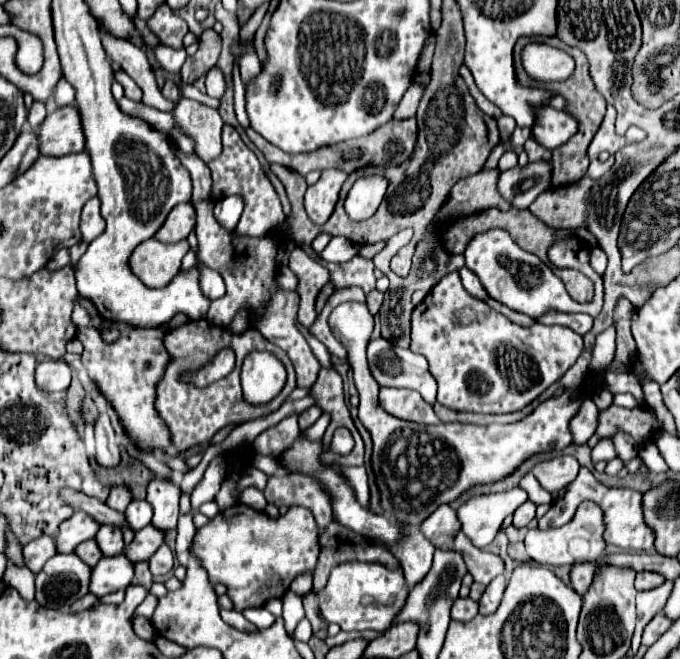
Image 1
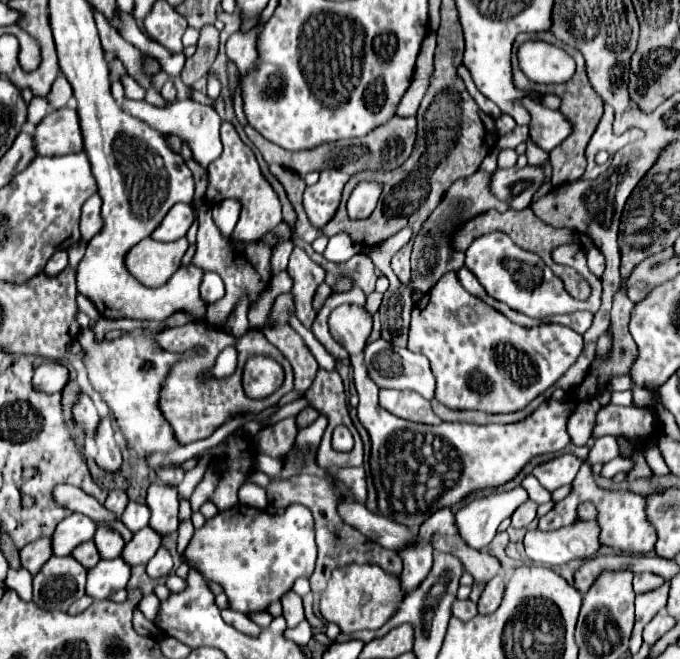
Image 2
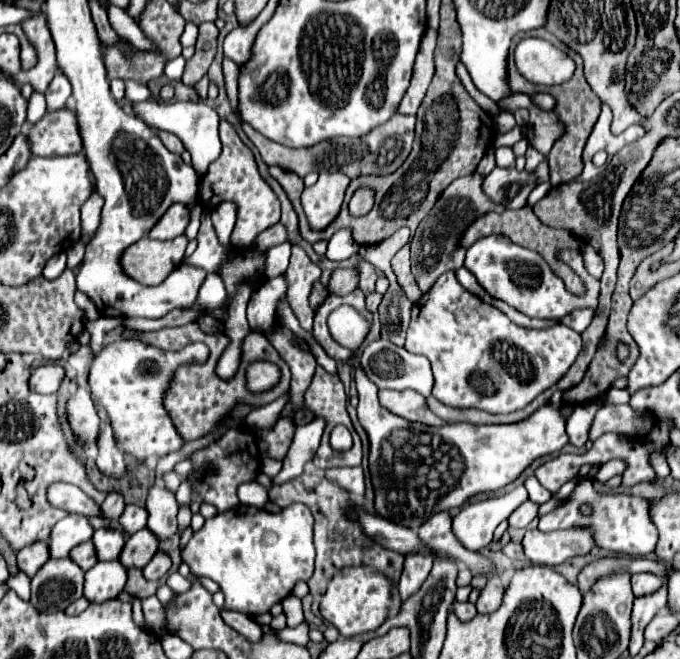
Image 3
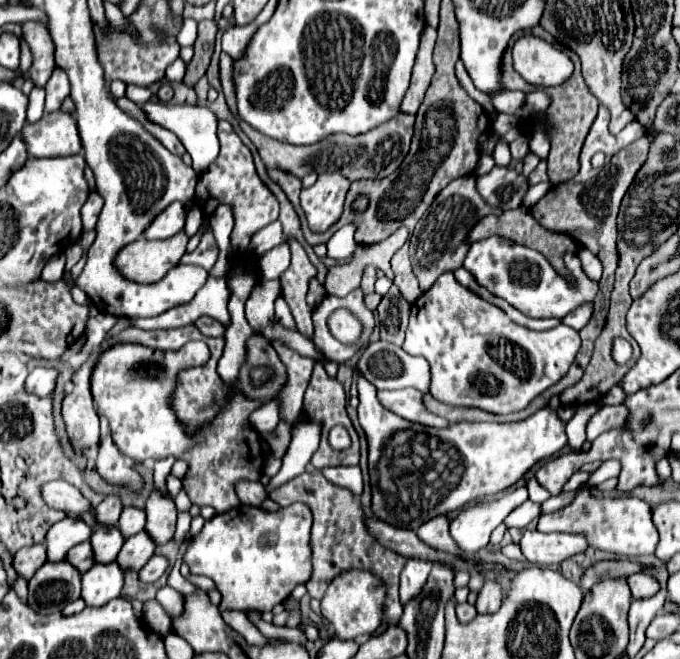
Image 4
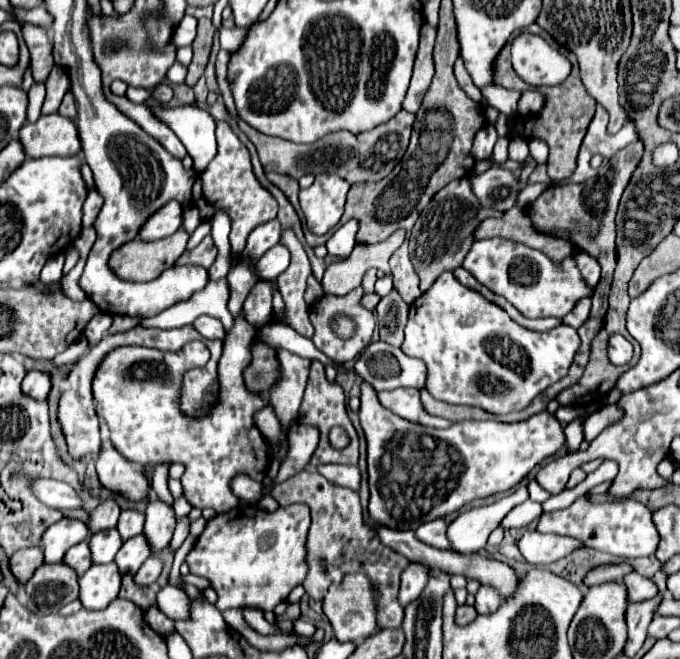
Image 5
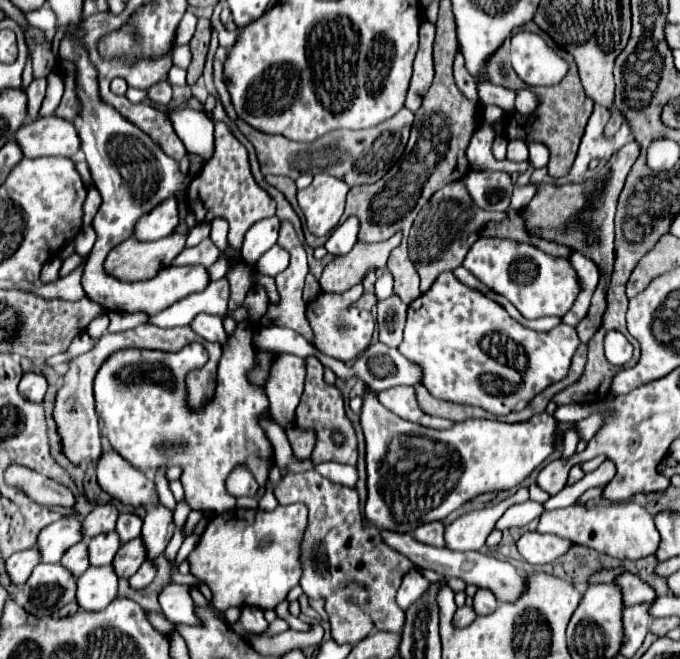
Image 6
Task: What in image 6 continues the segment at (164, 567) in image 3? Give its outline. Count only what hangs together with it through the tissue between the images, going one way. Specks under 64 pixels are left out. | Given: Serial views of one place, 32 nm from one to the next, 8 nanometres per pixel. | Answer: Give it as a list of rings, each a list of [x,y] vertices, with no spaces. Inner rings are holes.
[[[144,562],[138,568],[138,572],[134,576],[130,576],[130,588],[132,590],[142,590],[142,588],[146,588],[154,580],[154,576],[156,576],[154,562]]]

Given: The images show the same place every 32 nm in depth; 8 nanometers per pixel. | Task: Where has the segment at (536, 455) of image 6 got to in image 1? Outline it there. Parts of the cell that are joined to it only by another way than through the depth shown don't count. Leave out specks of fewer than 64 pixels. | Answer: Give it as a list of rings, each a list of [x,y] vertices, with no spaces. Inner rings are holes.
[[[340,304],[330,314],[330,328],[336,340],[348,350],[348,362],[354,370],[354,382],[360,394],[358,418],[374,442],[372,470],[380,490],[382,510],[392,522],[418,528],[438,506],[458,500],[466,490],[480,484],[500,482],[514,474],[514,470],[530,456],[564,450],[572,442],[568,424],[586,398],[582,396],[582,388],[564,390],[562,396],[542,402],[530,416],[514,424],[476,426],[452,422],[426,426],[400,420],[378,404],[378,384],[368,372],[366,344],[374,328],[374,318],[366,304]]]

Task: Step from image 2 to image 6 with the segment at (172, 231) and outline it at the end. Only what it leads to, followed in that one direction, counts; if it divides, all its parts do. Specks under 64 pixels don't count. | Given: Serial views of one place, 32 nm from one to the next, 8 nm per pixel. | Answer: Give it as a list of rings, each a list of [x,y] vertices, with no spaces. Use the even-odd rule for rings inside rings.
[[[166,198],[162,204],[158,204],[154,210],[150,210],[134,224],[134,238],[142,242],[160,240],[172,234],[176,224],[178,224],[176,198]]]

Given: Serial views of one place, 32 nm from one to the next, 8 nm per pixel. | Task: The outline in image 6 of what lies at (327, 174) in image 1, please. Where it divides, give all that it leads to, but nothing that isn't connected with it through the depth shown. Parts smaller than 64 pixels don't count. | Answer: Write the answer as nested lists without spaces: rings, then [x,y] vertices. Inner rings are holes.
[[[316,174],[312,184],[298,192],[298,204],[304,216],[310,216],[310,232],[324,236],[336,228],[342,212],[348,186],[328,174]]]

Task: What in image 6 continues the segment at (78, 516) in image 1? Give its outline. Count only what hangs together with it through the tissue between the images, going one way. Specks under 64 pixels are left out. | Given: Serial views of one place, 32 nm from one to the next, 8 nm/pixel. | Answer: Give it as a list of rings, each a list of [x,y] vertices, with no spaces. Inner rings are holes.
[[[60,518],[58,522],[52,522],[50,526],[42,528],[36,538],[36,550],[40,552],[42,562],[56,564],[60,556],[80,540],[80,520]]]

